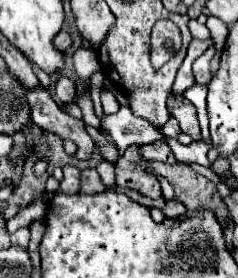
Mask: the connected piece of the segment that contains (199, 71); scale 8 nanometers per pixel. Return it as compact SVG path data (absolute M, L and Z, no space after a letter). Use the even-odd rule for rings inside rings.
M213 41L213 45L211 45L201 57L197 57L195 63L193 63L193 75L195 75L195 79L197 79L199 85L209 85L209 81L211 81L211 59L213 59L213 57L215 57L215 41Z

